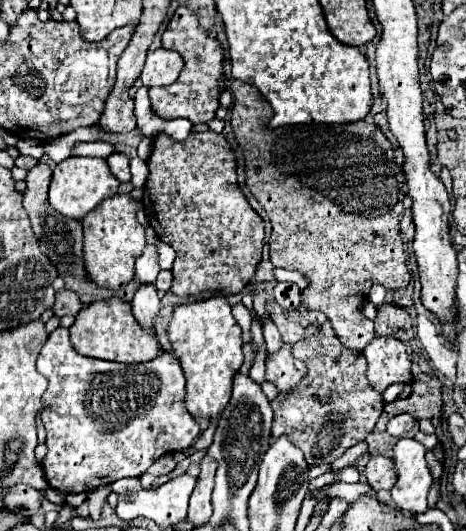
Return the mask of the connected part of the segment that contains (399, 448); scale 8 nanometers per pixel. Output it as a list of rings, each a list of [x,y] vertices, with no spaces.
[[[400,438],[394,446],[396,484],[392,486],[392,500],[400,510],[410,514],[426,512],[426,494],[432,484],[432,472],[424,460],[426,448],[412,438]]]

